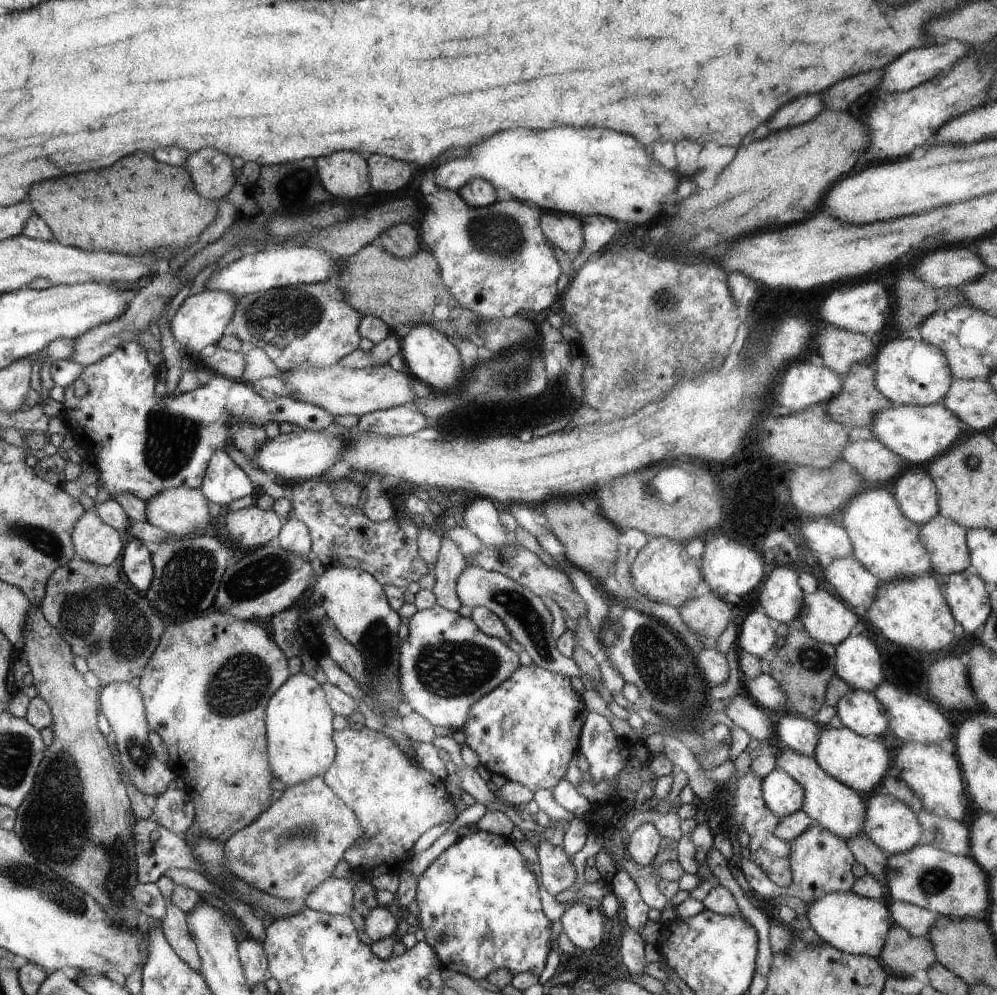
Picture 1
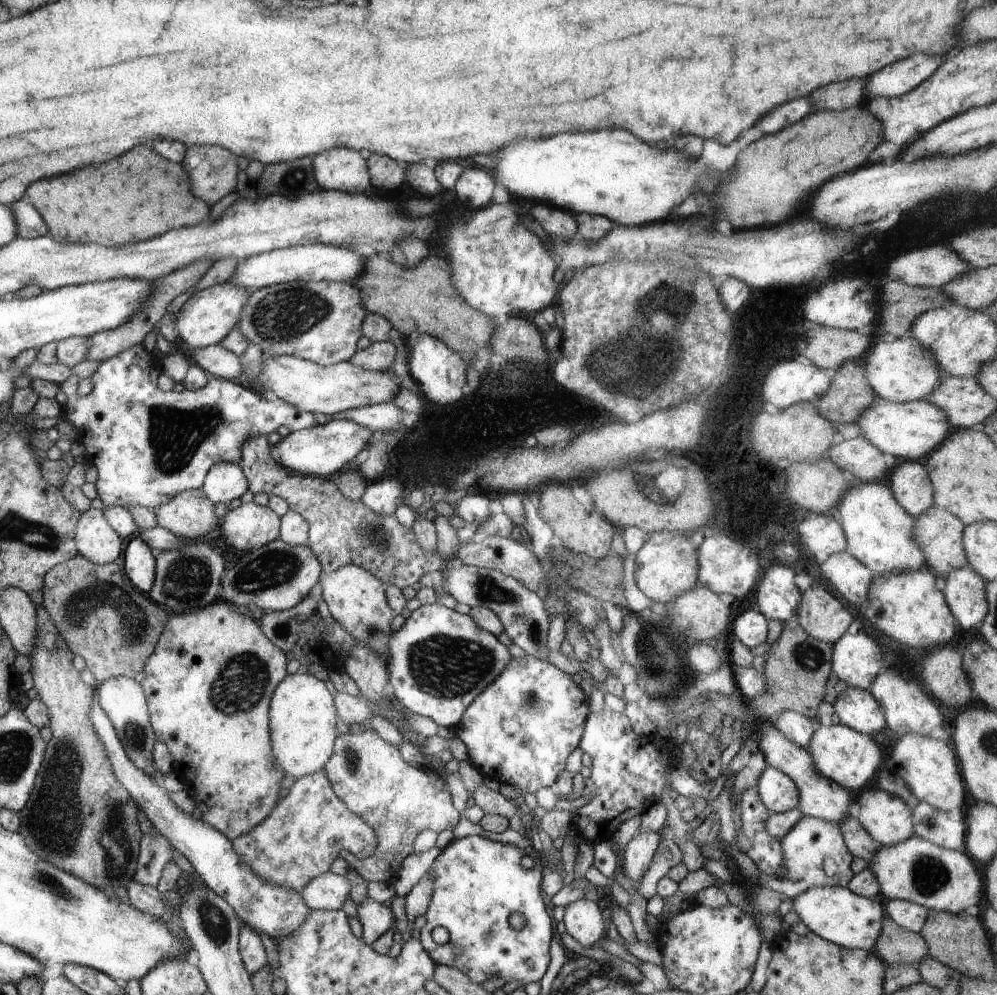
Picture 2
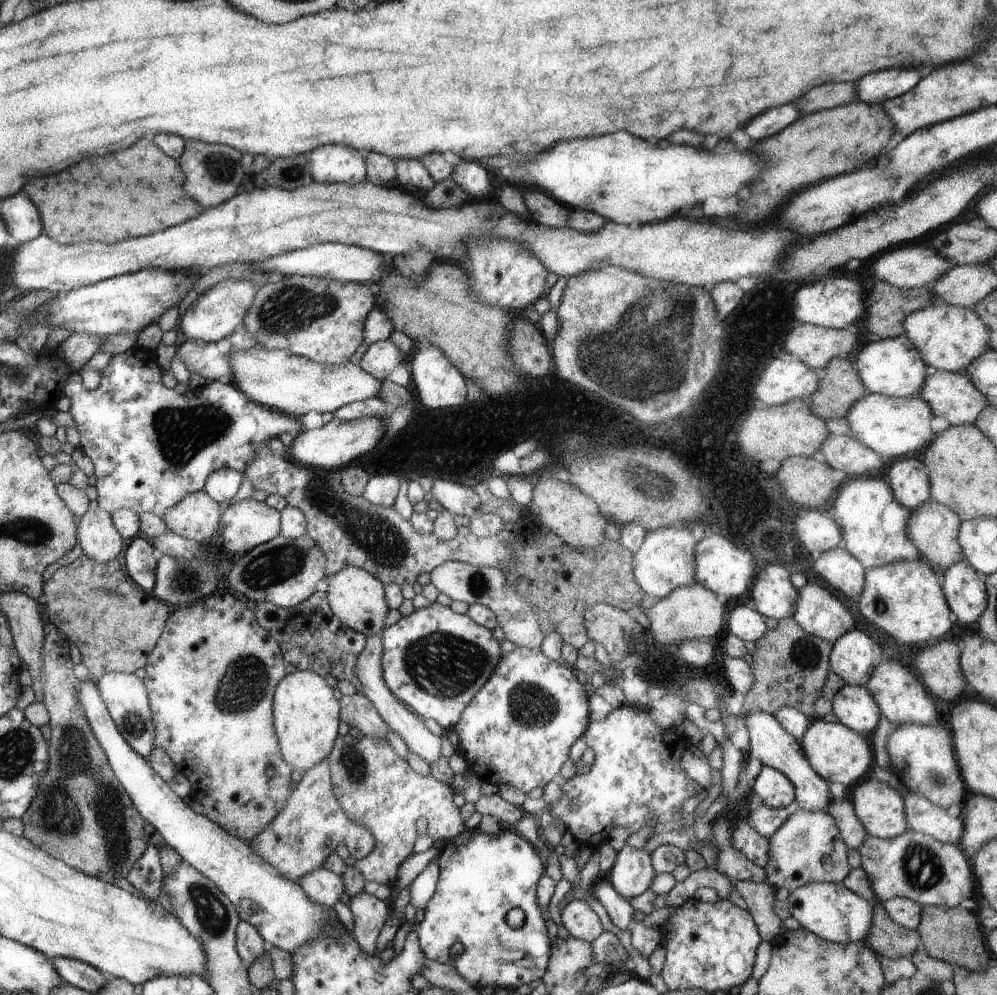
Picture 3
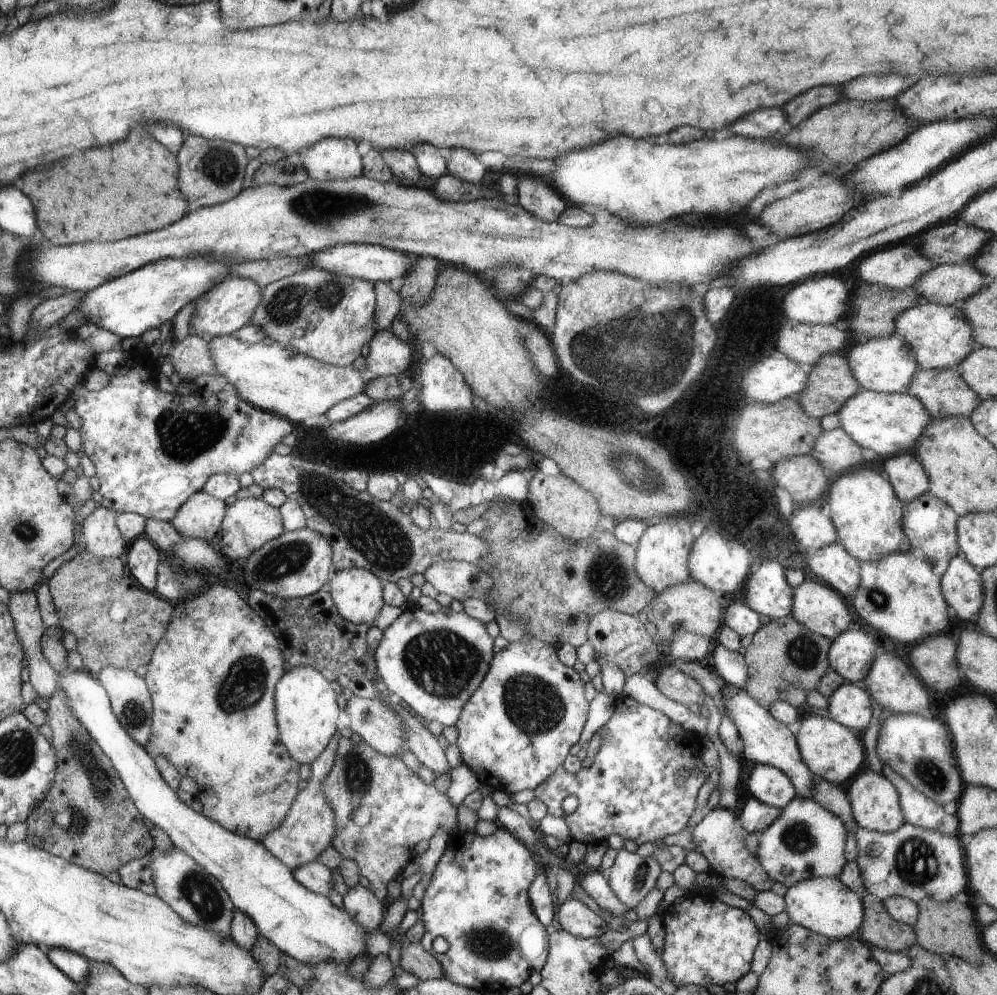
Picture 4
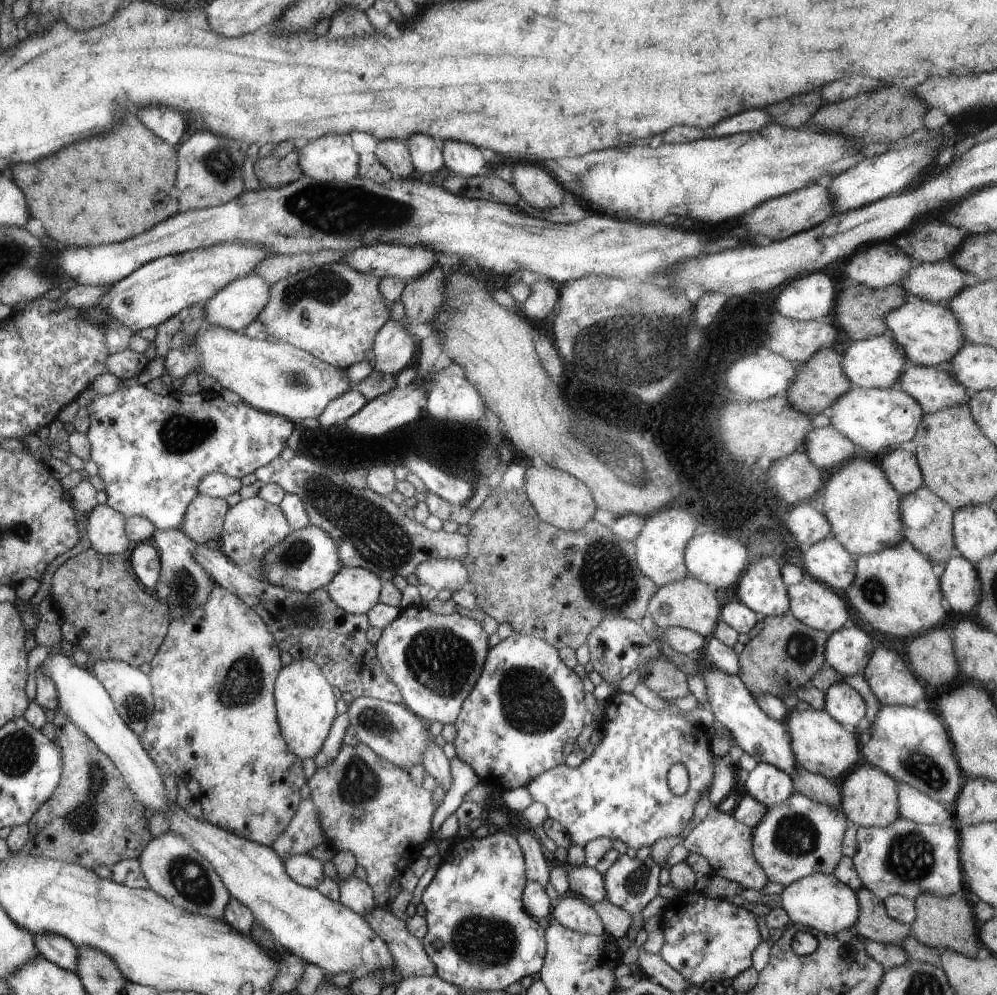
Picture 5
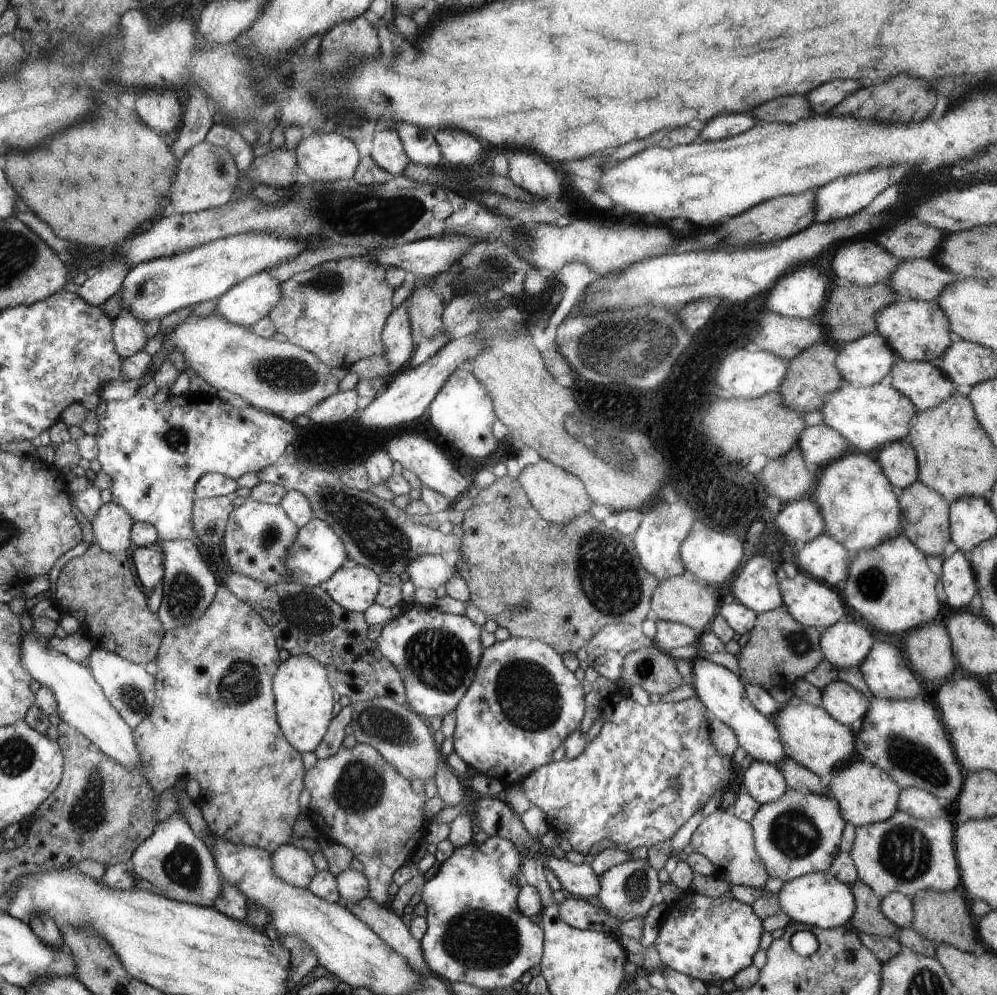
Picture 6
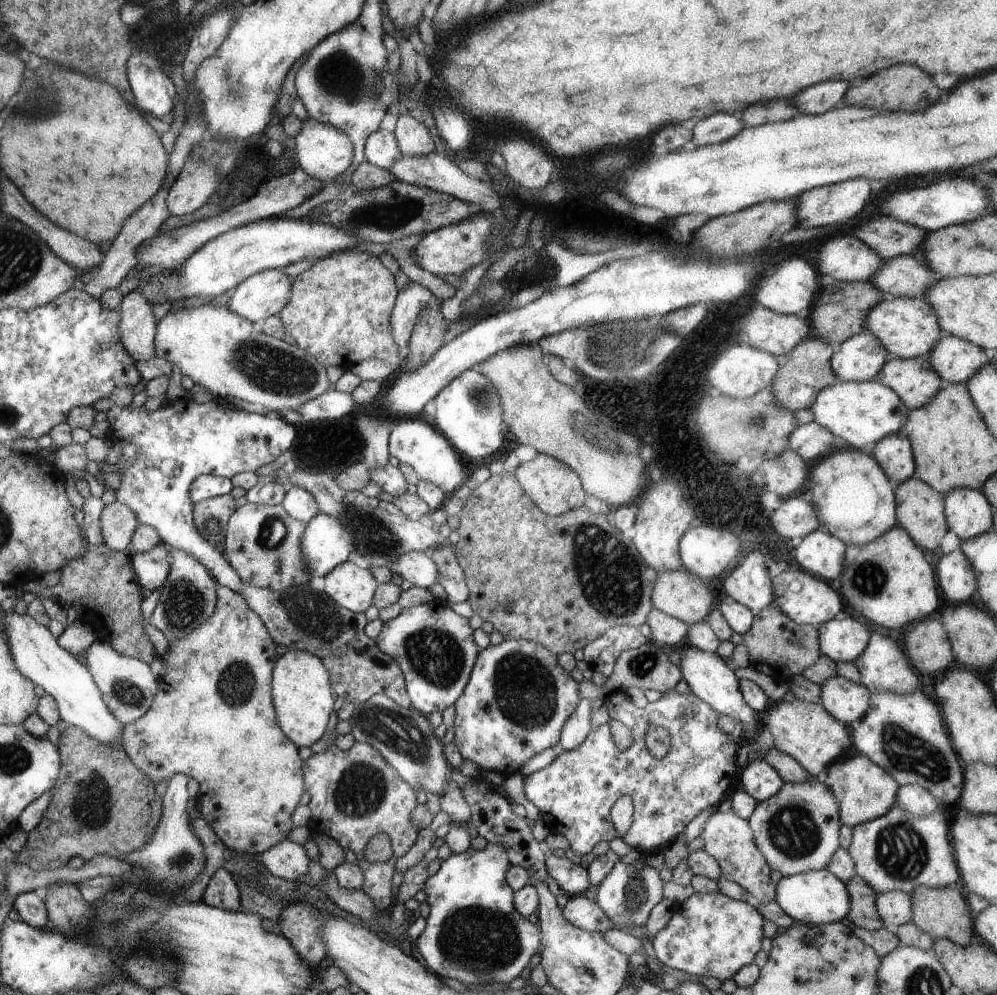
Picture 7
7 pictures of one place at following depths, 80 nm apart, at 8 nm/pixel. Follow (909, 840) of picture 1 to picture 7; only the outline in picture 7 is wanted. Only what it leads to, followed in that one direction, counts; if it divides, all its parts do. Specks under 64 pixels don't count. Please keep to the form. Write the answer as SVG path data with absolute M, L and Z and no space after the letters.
M862 755L841 758L834 762L825 772L824 784L830 788L838 802L842 825L849 828L871 822L890 812L890 808L896 805L899 790L899 785L890 774Z

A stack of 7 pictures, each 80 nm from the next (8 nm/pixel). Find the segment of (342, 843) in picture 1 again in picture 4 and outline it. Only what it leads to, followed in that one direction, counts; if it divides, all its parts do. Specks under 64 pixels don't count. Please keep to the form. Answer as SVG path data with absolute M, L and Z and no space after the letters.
M341 732L334 735L321 756L310 763L312 774L306 781L306 788L297 796L290 807L280 827L269 832L261 842L274 856L277 856L293 872L295 868L303 867L303 864L314 862L314 858L330 844L333 836L337 834L338 820L328 798L321 791L322 784L333 770L337 758L337 746L340 743Z

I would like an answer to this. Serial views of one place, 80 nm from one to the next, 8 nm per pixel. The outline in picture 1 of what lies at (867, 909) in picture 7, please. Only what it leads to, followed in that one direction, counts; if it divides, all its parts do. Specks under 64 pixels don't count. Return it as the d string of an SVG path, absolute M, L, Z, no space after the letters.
M893 923L878 959L888 973L912 977L914 972L933 965L936 955L928 937L912 936L905 928Z

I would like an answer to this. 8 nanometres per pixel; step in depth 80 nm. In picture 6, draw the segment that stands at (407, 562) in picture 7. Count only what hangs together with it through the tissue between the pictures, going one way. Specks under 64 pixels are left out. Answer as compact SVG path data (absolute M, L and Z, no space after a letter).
M423 555L419 559L414 559L405 568L406 574L415 587L423 587L436 591L440 585L446 585L454 573L458 573L456 568L450 566L442 556Z

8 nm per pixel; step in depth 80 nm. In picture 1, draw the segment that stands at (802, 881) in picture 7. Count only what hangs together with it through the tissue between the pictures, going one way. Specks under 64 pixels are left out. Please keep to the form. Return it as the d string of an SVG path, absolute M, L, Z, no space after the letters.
M854 891L829 892L819 896L807 904L804 915L822 942L850 954L870 955L877 959L893 924L887 900L867 899Z

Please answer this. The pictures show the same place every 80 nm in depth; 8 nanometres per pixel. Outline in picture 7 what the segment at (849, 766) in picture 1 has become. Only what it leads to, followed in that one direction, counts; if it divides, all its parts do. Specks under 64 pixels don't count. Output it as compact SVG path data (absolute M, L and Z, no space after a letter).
M796 699L774 703L760 717L762 726L774 737L774 747L798 762L814 779L824 782L825 772L850 748L848 729L835 720L820 703Z

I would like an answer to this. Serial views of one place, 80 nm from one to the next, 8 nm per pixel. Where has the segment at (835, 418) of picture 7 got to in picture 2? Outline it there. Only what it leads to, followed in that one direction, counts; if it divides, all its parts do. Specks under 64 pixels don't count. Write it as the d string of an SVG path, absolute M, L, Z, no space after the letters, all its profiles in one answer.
M876 397L873 403L860 413L856 424L861 435L870 444L901 461L923 461L954 430L945 412L926 399L894 402Z

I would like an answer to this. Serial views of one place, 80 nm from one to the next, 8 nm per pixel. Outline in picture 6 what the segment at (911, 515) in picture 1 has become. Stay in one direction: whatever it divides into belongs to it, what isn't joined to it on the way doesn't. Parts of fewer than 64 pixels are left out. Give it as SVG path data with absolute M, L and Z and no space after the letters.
M905 441L886 444L878 452L878 465L896 490L918 482L918 462L915 451Z

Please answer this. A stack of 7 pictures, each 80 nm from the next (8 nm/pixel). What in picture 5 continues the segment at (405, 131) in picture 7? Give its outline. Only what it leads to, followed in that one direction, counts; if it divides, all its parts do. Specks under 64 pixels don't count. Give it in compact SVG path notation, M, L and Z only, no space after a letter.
M414 134L408 138L407 147L413 159L417 176L424 177L426 173L436 173L445 165L444 153L440 140L432 140L426 134Z

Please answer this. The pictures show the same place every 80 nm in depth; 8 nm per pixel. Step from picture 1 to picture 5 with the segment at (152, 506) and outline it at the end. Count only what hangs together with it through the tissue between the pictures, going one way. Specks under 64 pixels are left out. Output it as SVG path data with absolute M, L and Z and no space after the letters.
M198 494L189 504L180 530L198 545L206 545L210 540L220 538L222 522L224 516L228 516L229 508L226 499Z

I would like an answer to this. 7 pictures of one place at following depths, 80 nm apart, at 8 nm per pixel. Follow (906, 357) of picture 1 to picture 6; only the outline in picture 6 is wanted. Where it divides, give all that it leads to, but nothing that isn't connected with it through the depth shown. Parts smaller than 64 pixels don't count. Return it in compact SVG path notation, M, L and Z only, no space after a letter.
M877 331L846 344L836 358L844 381L854 386L872 386L886 381L900 357Z

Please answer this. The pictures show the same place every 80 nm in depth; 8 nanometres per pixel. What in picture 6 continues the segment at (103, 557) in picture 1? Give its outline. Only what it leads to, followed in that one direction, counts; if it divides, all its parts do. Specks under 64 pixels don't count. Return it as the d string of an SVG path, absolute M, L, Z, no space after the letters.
M103 504L92 522L94 541L108 553L133 550L132 531L135 521L121 505Z

